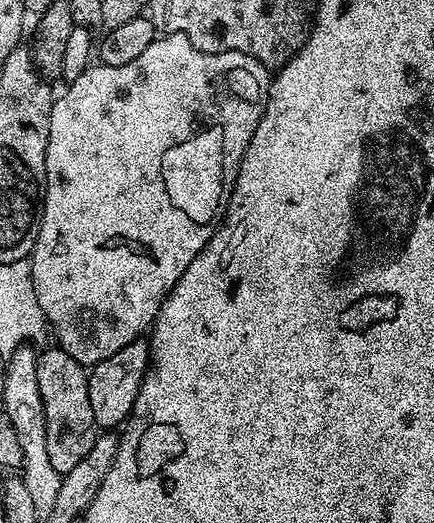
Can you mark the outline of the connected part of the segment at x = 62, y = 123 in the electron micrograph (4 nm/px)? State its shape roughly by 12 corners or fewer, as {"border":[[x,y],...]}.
{"border":[[158,35],[54,99],[31,267],[86,366],[225,217],[270,69]]}

